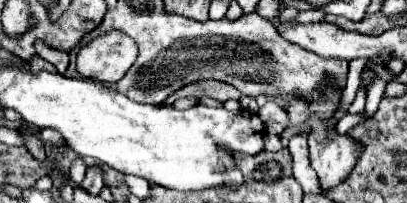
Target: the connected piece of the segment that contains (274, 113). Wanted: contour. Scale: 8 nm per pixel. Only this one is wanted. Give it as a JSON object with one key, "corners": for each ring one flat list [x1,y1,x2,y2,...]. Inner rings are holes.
{"corners":[[268,101,264,107,260,107,258,111,260,119,262,121,278,121,284,129,290,127,290,121,288,121,288,113,284,113,282,107,278,107,274,101]]}

